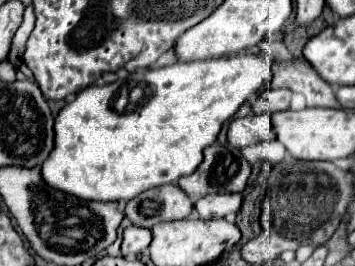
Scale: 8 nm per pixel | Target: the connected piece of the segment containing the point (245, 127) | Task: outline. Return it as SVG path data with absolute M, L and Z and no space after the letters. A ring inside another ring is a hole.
M254 110L246 118L236 118L228 128L228 142L236 148L252 146L262 140L274 140L276 132L272 126L272 118L268 114L254 114Z

